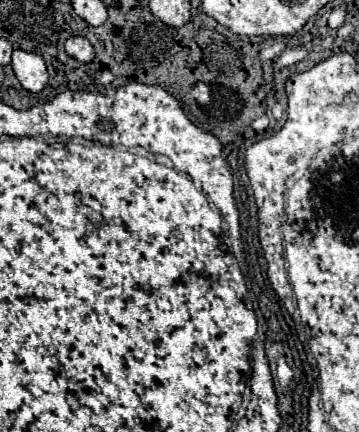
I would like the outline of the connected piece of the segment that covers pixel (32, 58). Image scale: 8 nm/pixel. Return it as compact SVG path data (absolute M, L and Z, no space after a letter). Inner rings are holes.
M14 50L12 52L12 70L14 70L18 82L22 84L22 88L28 92L42 92L44 86L48 84L46 64L38 54Z

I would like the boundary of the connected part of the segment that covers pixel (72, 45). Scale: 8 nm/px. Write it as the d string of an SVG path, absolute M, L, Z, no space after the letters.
M82 36L68 38L64 46L66 46L66 54L72 56L74 60L82 62L82 64L88 64L88 62L94 60L94 48L92 48L92 44L86 38L82 38Z

